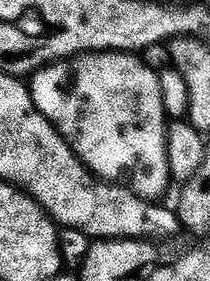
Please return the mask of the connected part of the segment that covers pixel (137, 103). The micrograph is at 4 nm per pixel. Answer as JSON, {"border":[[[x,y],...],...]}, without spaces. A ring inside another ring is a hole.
{"border":[[[115,51],[82,53],[79,57],[70,57],[55,63],[48,63],[35,70],[30,77],[30,88],[37,111],[39,111],[47,121],[52,122],[52,126],[60,132],[60,136],[64,137],[68,146],[76,152],[80,162],[82,162],[93,175],[99,178],[101,182],[116,183],[121,181],[127,183],[130,189],[130,184],[132,184],[131,192],[135,194],[135,196],[145,199],[156,199],[152,197],[160,197],[163,195],[168,187],[168,183],[170,184],[173,178],[171,169],[168,166],[166,116],[163,105],[163,91],[160,86],[160,74],[157,70],[151,69],[149,65],[144,64],[139,56],[130,53],[118,53]]]}

